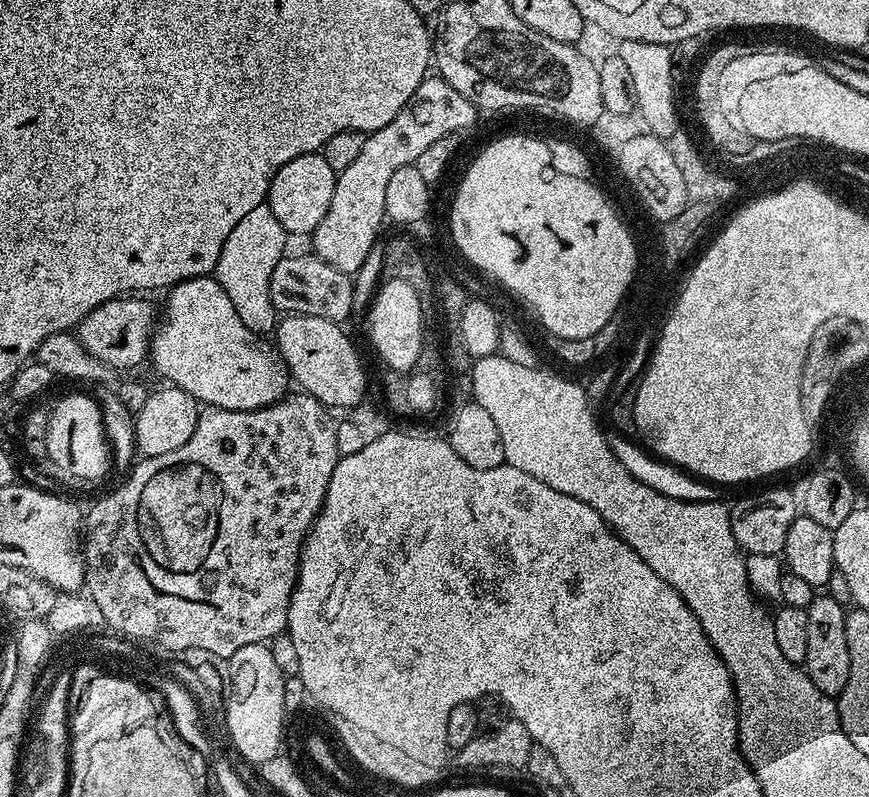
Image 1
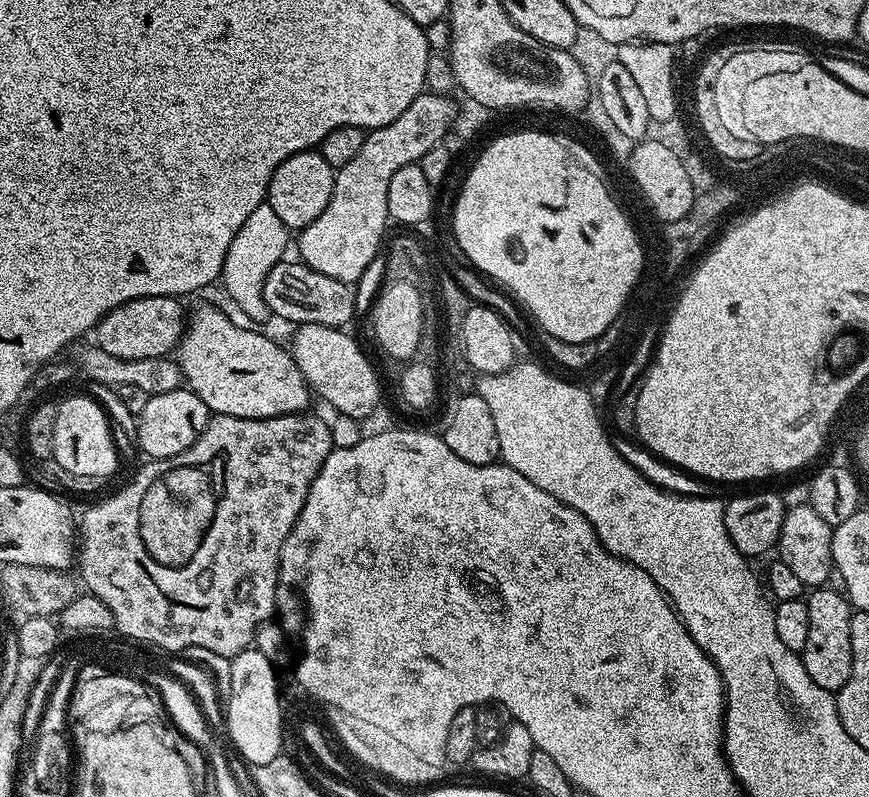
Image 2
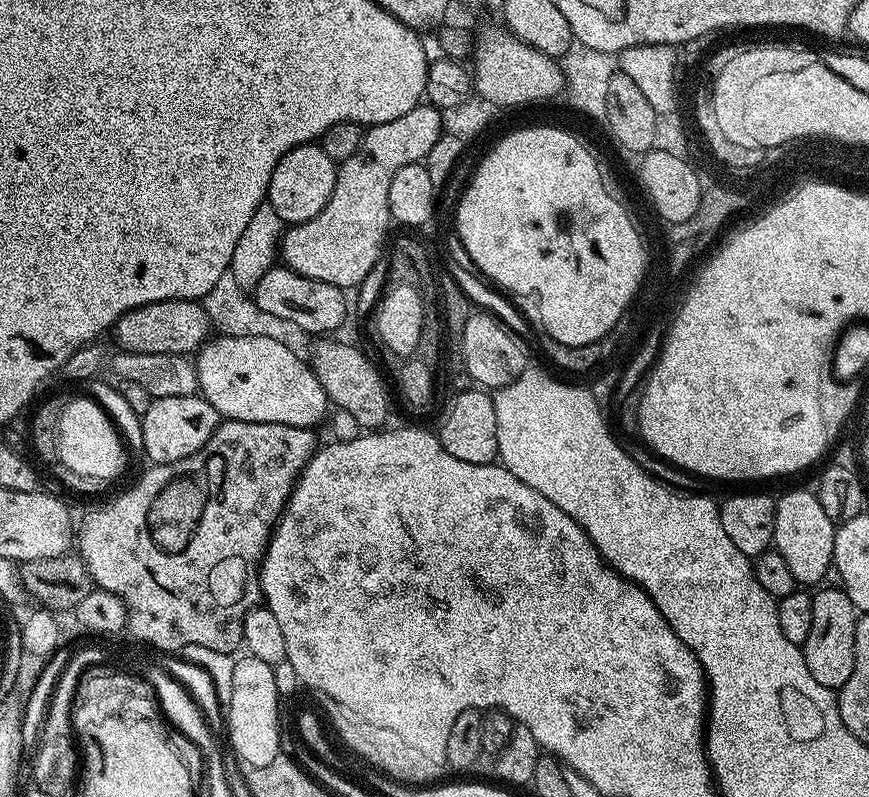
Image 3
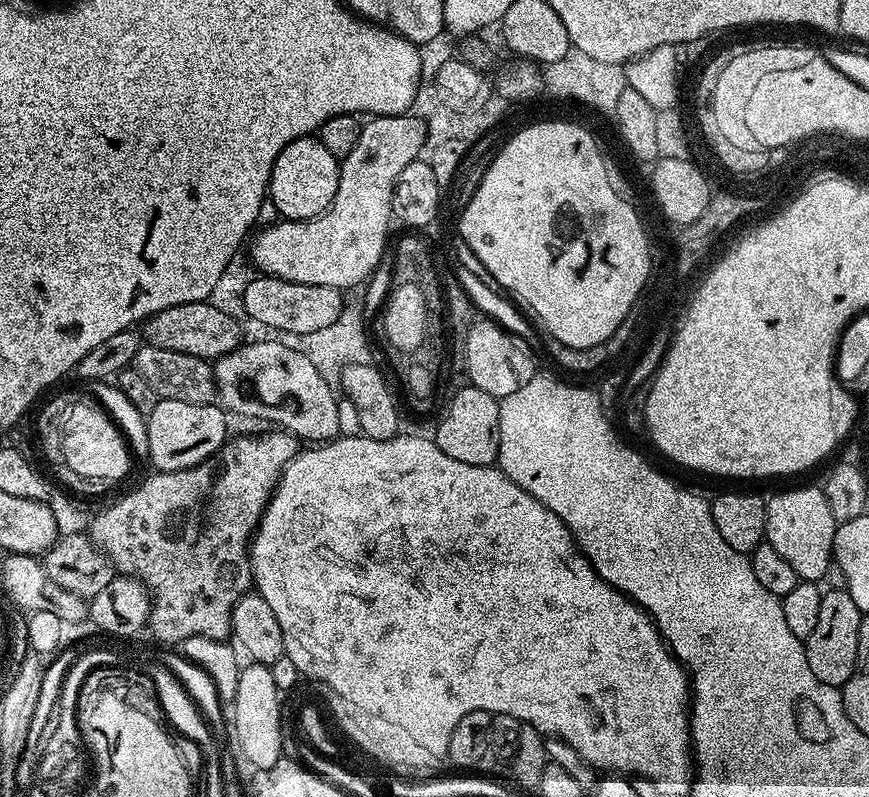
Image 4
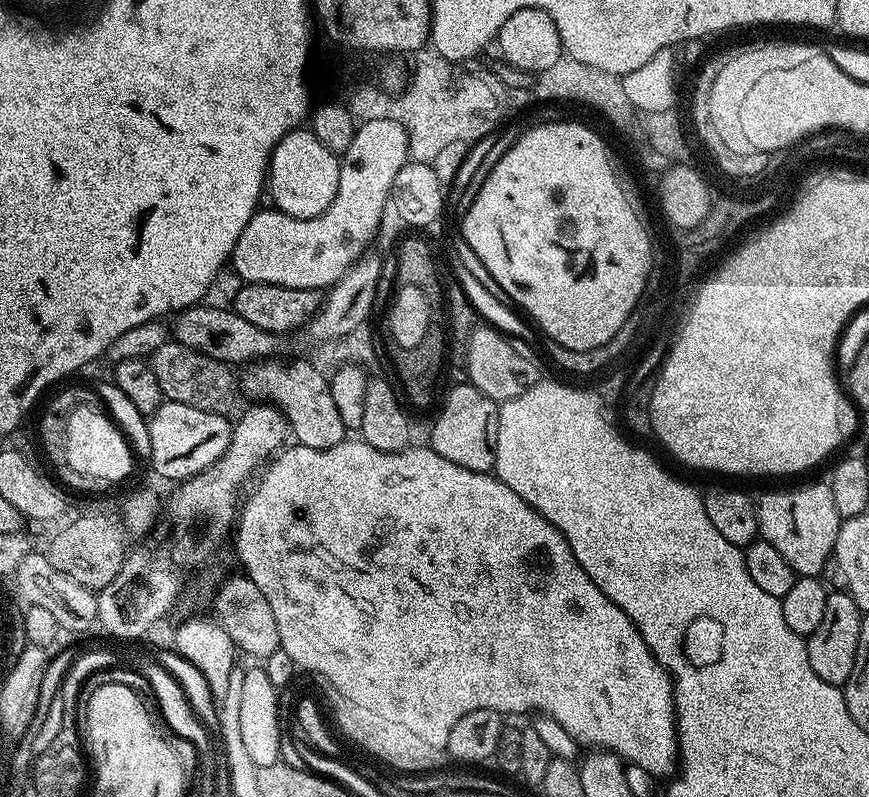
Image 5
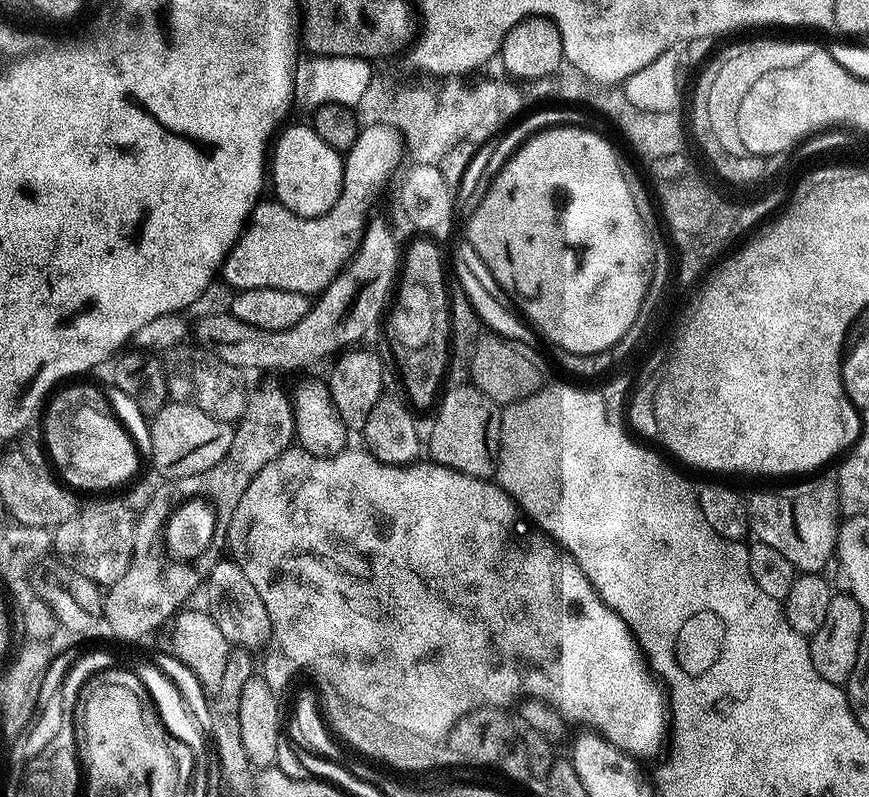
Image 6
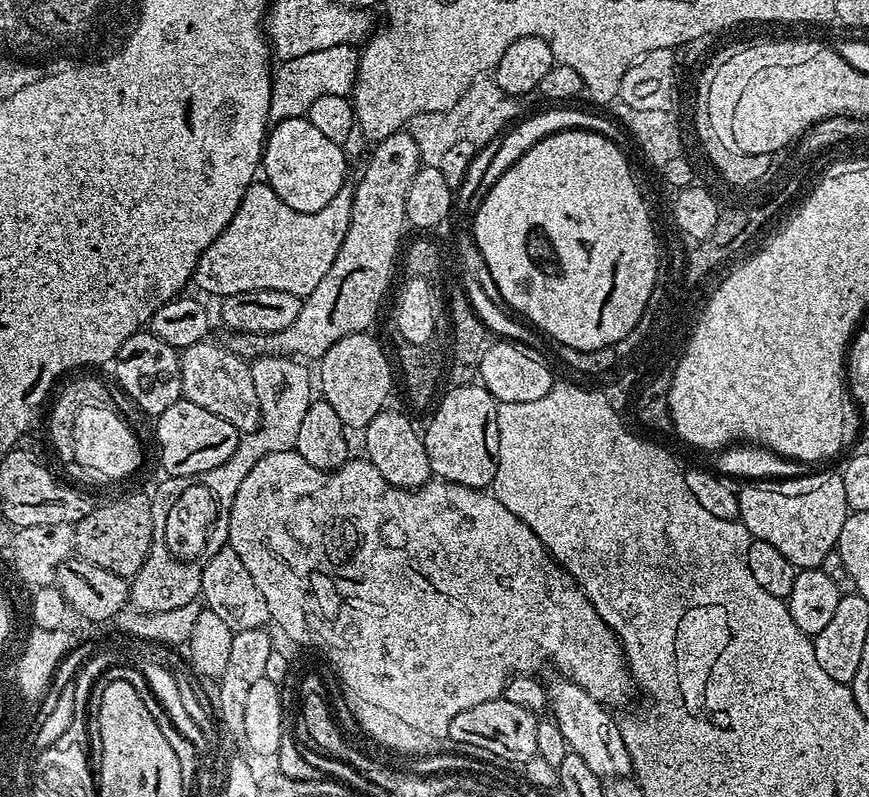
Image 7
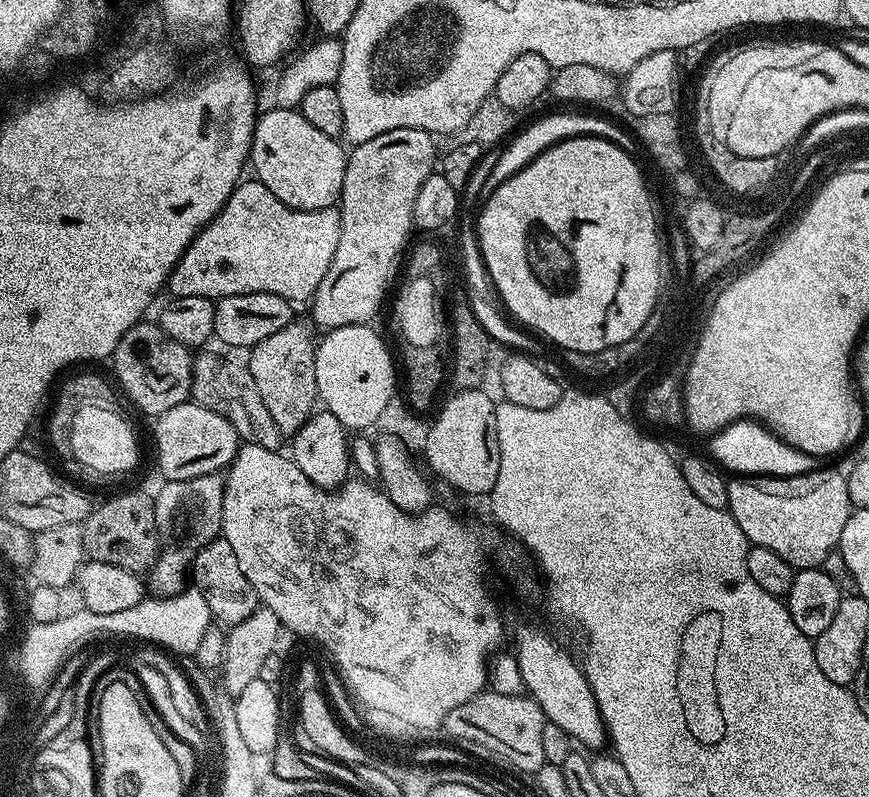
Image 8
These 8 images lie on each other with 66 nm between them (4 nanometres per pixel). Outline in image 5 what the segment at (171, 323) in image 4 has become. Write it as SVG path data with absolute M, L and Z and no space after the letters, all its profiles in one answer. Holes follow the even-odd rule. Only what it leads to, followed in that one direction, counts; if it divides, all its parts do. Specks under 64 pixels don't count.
M193 306L184 309L175 317L176 334L174 340L184 344L192 351L208 355L212 359L220 360L227 366L244 364L247 360L256 359L256 362L277 355L281 337L274 332L267 332L258 326L250 326L246 318L242 318L231 307L210 308Z

